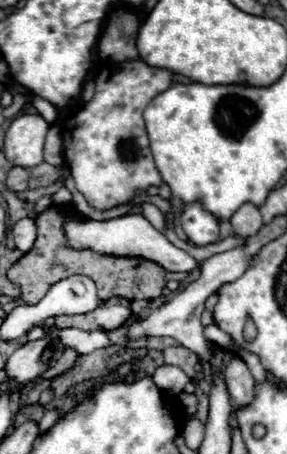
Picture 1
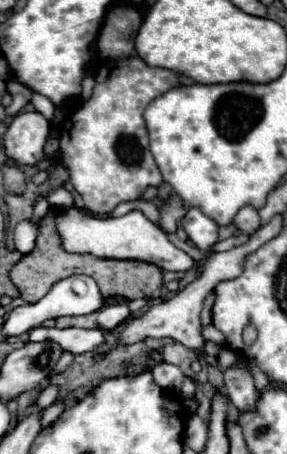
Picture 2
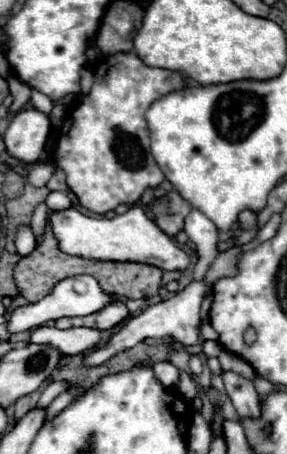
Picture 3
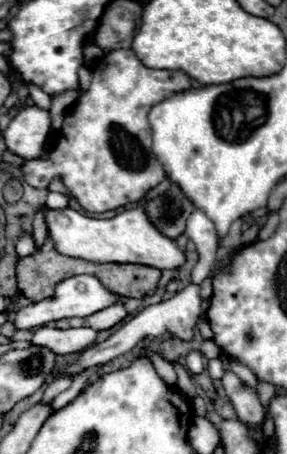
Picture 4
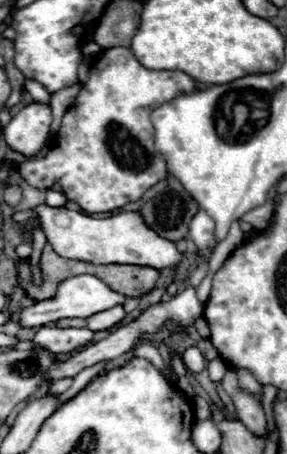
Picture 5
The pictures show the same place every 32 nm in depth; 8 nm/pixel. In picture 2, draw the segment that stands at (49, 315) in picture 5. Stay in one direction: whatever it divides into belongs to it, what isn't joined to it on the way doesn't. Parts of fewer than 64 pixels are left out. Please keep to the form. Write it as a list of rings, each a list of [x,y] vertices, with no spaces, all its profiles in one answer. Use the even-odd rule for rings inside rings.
[[[70,276],[60,280],[58,284],[52,286],[52,290],[36,304],[24,304],[18,306],[10,312],[6,324],[4,324],[4,334],[6,336],[20,336],[36,326],[42,326],[46,320],[56,320],[60,316],[84,316],[84,314],[92,314],[96,310],[102,308],[102,304],[106,304],[108,298],[104,298],[100,294],[100,288],[96,284],[96,280],[92,276]]]

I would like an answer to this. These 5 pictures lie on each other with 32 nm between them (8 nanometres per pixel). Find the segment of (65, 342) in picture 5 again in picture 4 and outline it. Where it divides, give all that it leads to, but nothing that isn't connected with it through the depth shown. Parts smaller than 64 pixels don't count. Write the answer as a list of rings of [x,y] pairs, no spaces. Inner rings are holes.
[[[42,326],[34,332],[32,344],[50,348],[56,354],[76,354],[92,346],[96,332],[92,328],[68,328],[60,330],[54,326]]]

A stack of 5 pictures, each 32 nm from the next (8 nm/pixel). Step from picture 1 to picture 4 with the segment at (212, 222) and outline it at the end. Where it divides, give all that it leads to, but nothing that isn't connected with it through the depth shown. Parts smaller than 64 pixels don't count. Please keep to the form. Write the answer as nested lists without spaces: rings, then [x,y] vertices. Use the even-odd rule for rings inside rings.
[[[196,210],[188,218],[186,236],[196,244],[200,254],[200,260],[192,270],[192,284],[200,284],[210,274],[210,266],[214,262],[214,254],[218,246],[218,236],[216,236],[212,220],[202,210]]]

